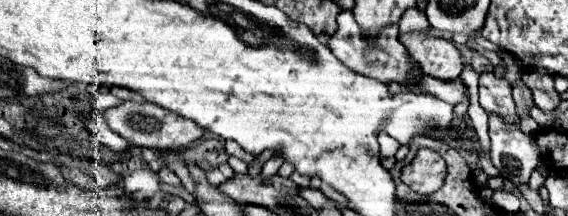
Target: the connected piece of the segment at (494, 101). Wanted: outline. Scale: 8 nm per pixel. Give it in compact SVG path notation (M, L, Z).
M480 72L480 106L486 112L502 116L506 122L518 122L512 86L508 80L496 78L492 72Z

